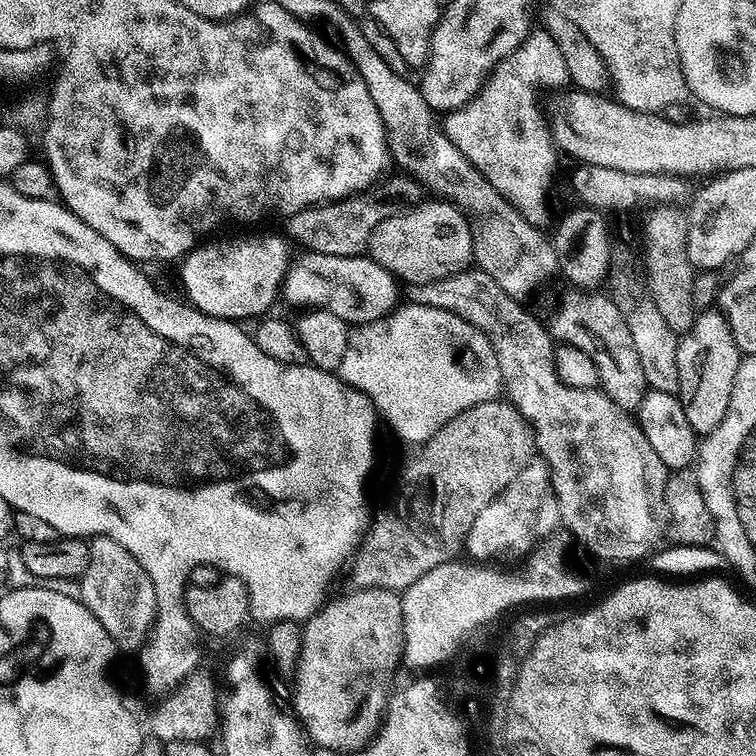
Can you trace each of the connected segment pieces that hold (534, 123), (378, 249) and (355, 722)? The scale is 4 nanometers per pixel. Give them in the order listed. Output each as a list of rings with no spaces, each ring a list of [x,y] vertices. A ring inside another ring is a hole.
[[[540,26],[537,32],[536,29],[529,31],[527,38],[506,59],[496,64],[495,70],[489,74],[471,102],[443,117],[442,131],[450,142],[488,179],[494,190],[502,193],[512,207],[537,226],[544,226],[548,220],[548,182],[556,172],[558,149],[552,143],[552,135],[541,107],[539,110],[536,106],[536,86],[542,84],[546,88],[552,88],[551,90],[560,90],[568,83],[566,62],[558,50],[558,42],[550,38],[547,27]]]
[[[430,199],[395,212],[390,218],[378,222],[374,234],[370,234],[367,255],[397,281],[404,283],[405,280],[408,286],[450,278],[473,263],[469,217],[447,199]]]
[[[356,588],[351,591],[337,600],[328,600],[314,615],[303,621],[301,652],[294,669],[296,693],[292,696],[295,715],[309,741],[316,748],[329,748],[339,754],[345,754],[351,748],[363,749],[376,736],[390,697],[388,679],[396,663],[401,663],[404,653],[401,597],[390,588]]]

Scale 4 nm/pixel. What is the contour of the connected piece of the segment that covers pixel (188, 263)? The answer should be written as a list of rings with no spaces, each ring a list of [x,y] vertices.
[[[232,236],[229,240],[209,239],[197,244],[178,264],[180,284],[184,287],[183,295],[187,303],[198,309],[203,316],[213,316],[218,320],[245,322],[251,316],[263,317],[269,311],[267,308],[275,302],[276,296],[278,300],[281,295],[284,276],[294,260],[294,252],[288,249],[289,241],[281,236]]]

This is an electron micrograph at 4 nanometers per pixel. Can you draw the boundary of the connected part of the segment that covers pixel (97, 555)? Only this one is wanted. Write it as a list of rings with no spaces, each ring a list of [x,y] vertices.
[[[95,536],[88,544],[88,565],[80,575],[80,601],[102,622],[121,649],[139,649],[156,620],[156,587],[138,566],[134,554],[109,536]]]

